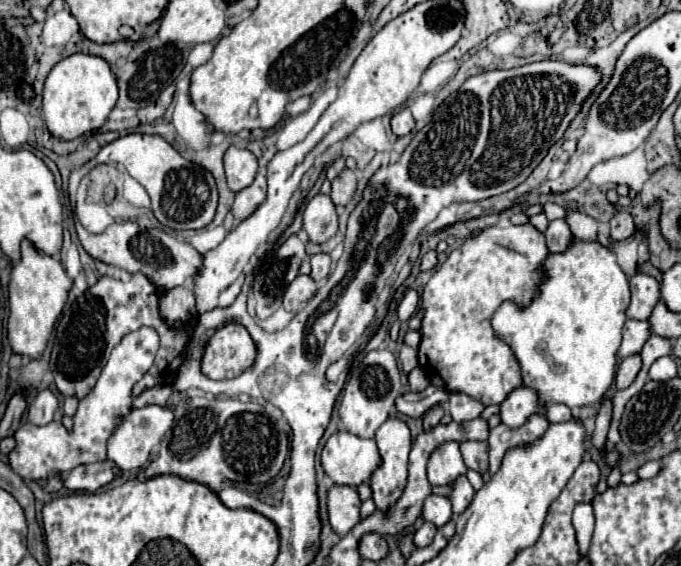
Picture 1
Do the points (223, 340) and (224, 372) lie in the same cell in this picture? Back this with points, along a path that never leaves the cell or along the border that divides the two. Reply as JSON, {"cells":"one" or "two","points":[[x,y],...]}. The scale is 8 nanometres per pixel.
{"cells":"one","points":[[225,357]]}

